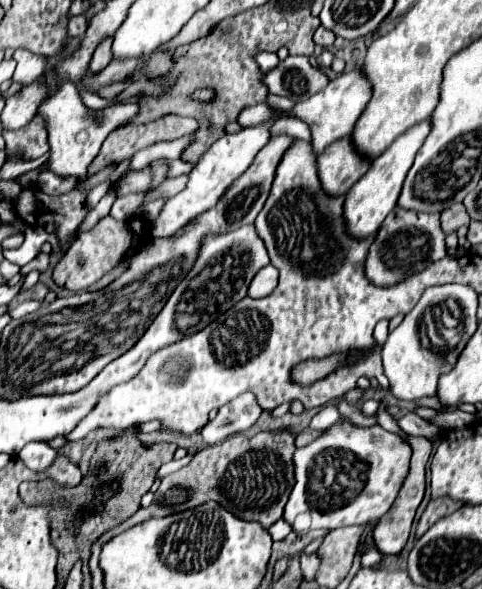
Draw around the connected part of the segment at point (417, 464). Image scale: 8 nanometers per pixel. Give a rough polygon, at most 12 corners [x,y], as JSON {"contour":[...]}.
{"contour":[[409,437],[411,467],[373,527],[375,547],[399,555],[425,493],[431,441]]}

